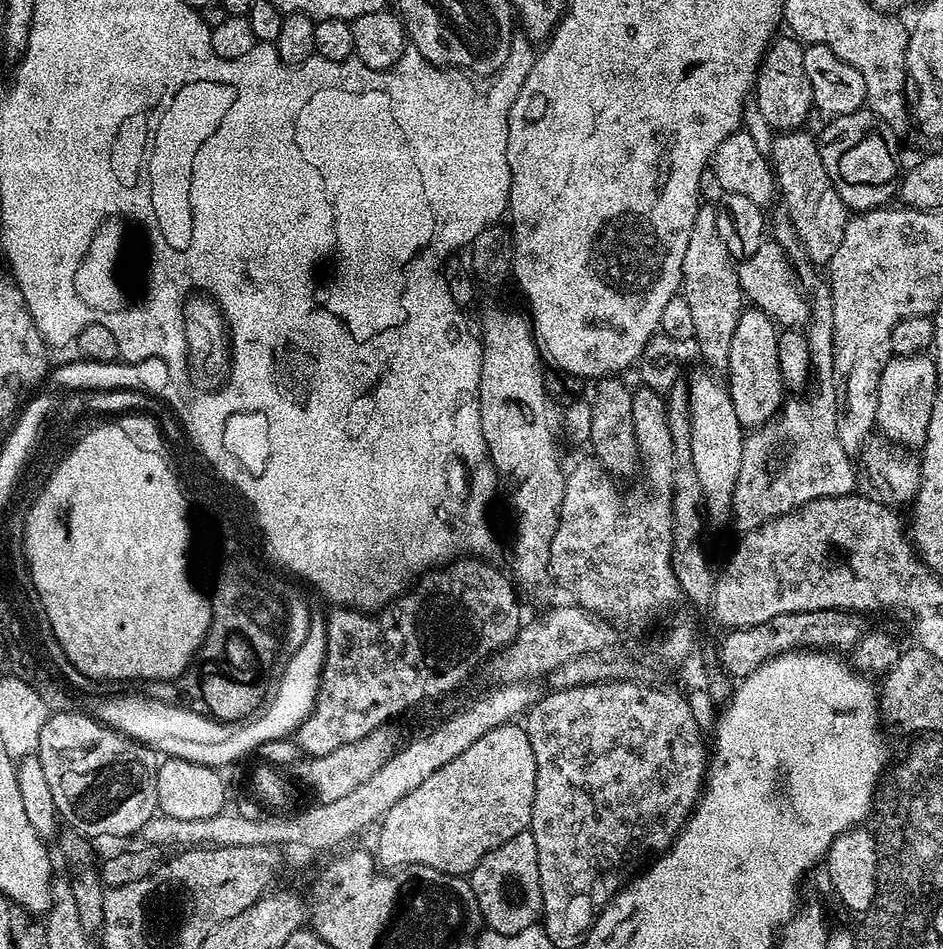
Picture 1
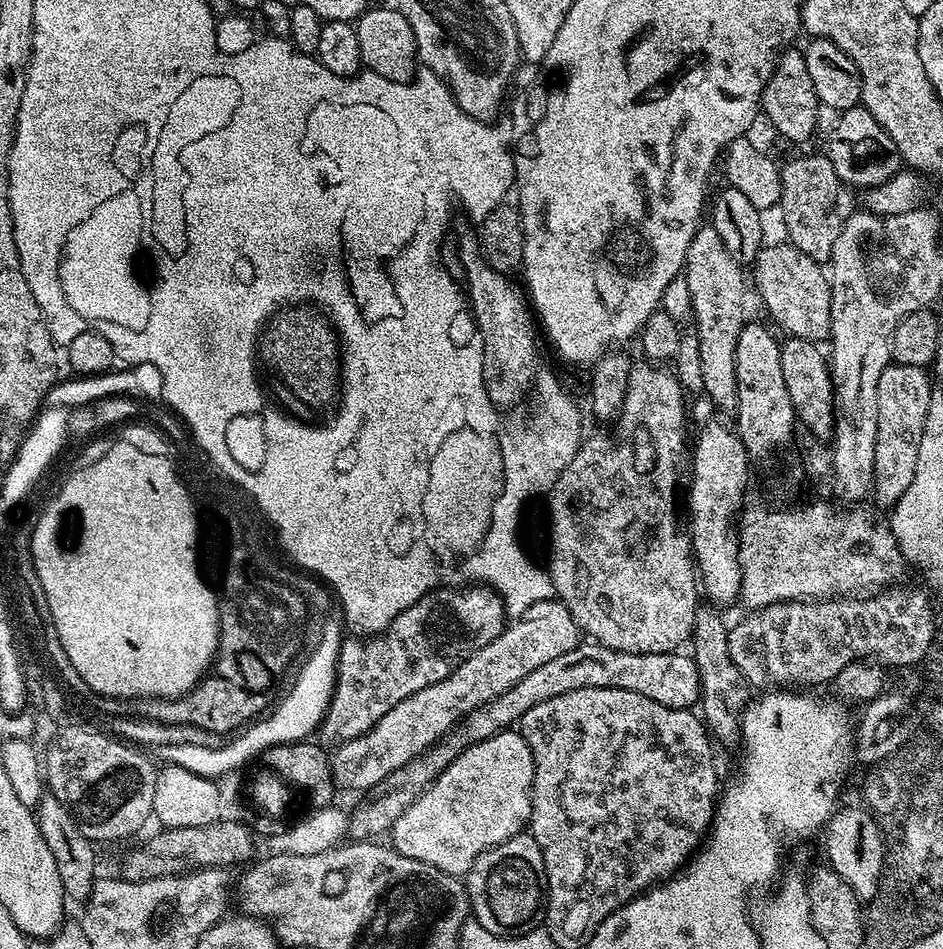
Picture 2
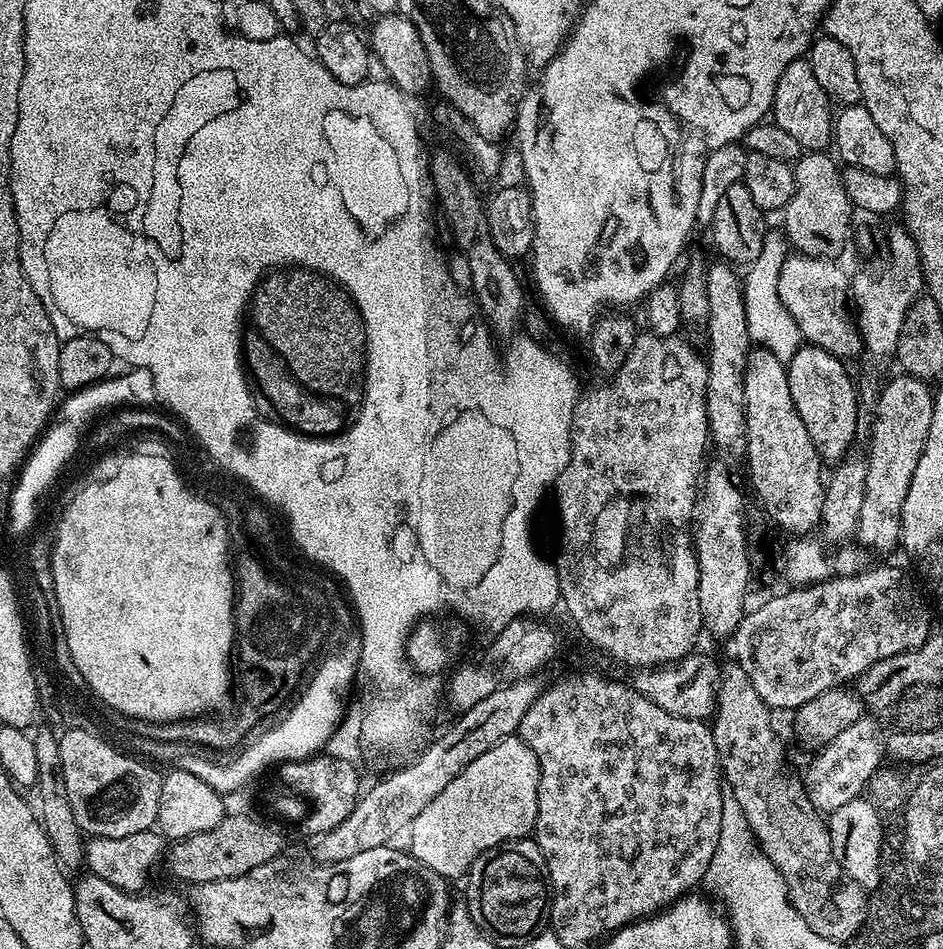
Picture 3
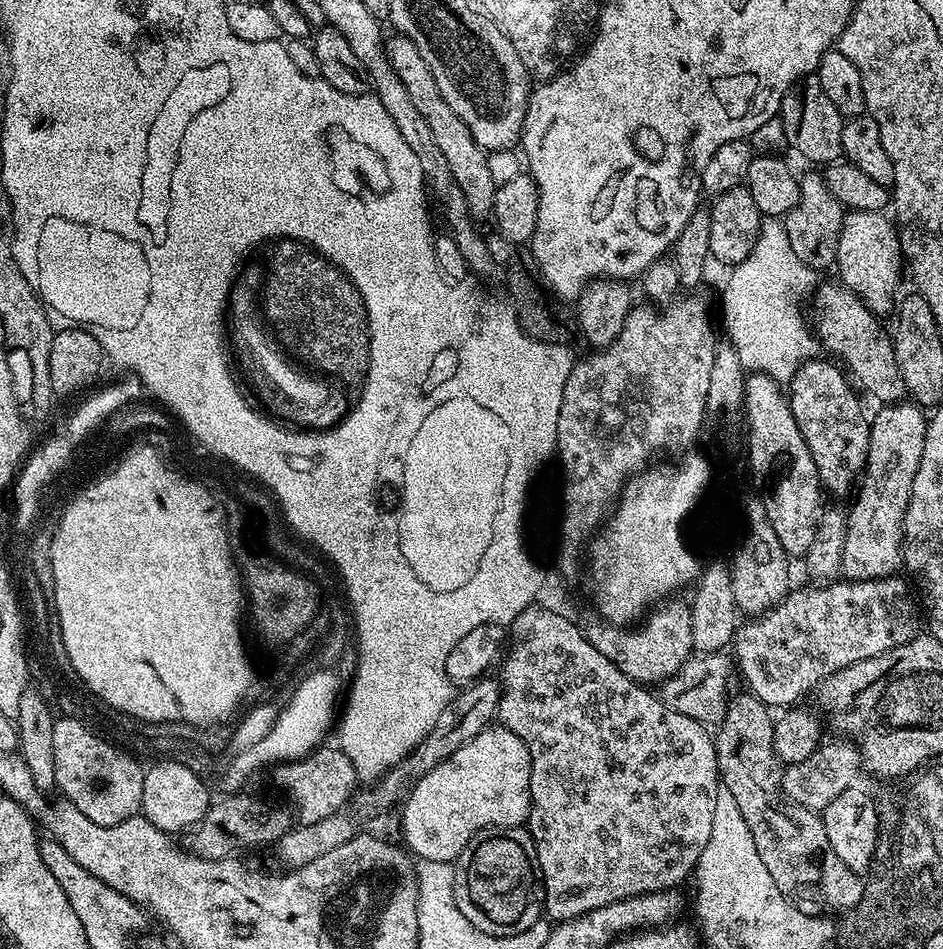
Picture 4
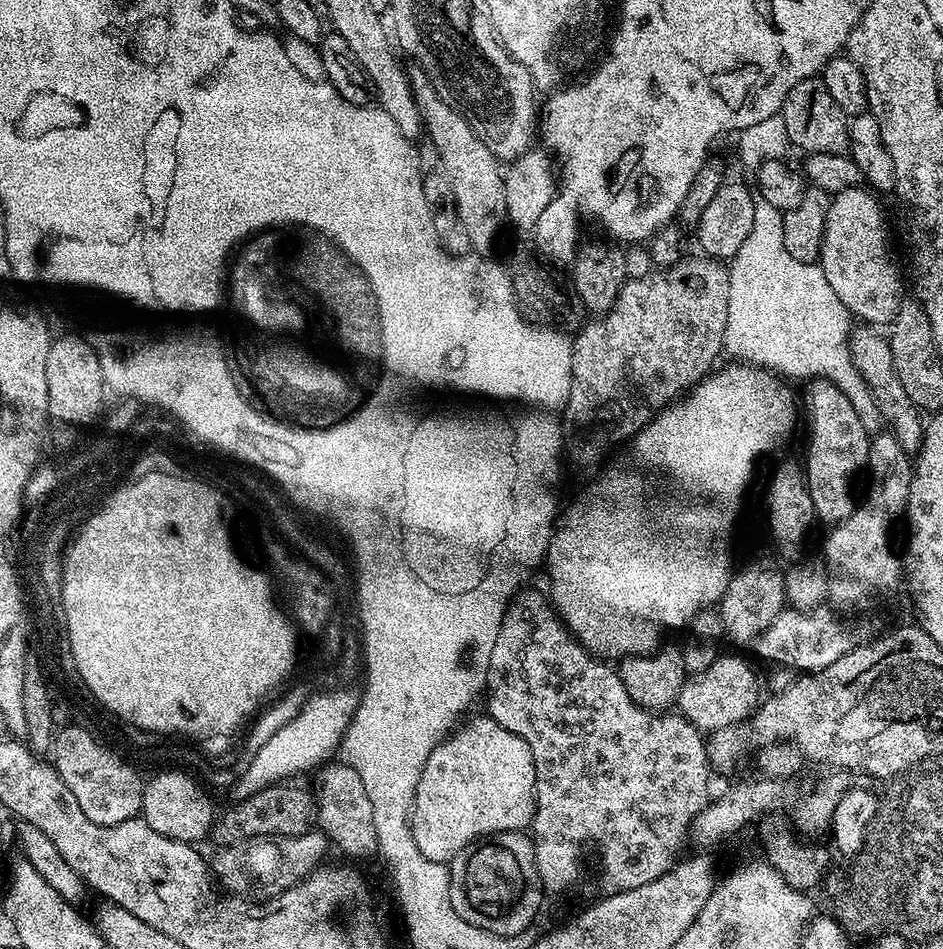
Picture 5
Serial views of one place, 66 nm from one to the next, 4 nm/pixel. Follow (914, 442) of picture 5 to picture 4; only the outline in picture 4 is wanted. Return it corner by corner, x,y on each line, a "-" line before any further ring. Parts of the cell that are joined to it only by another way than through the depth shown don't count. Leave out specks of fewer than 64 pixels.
819,283
812,295
812,329
817,341
839,358
845,369
858,380
863,388
880,403
897,403
906,395
905,384
900,376
889,331
884,330
879,317
871,313
860,298
842,286
841,283

